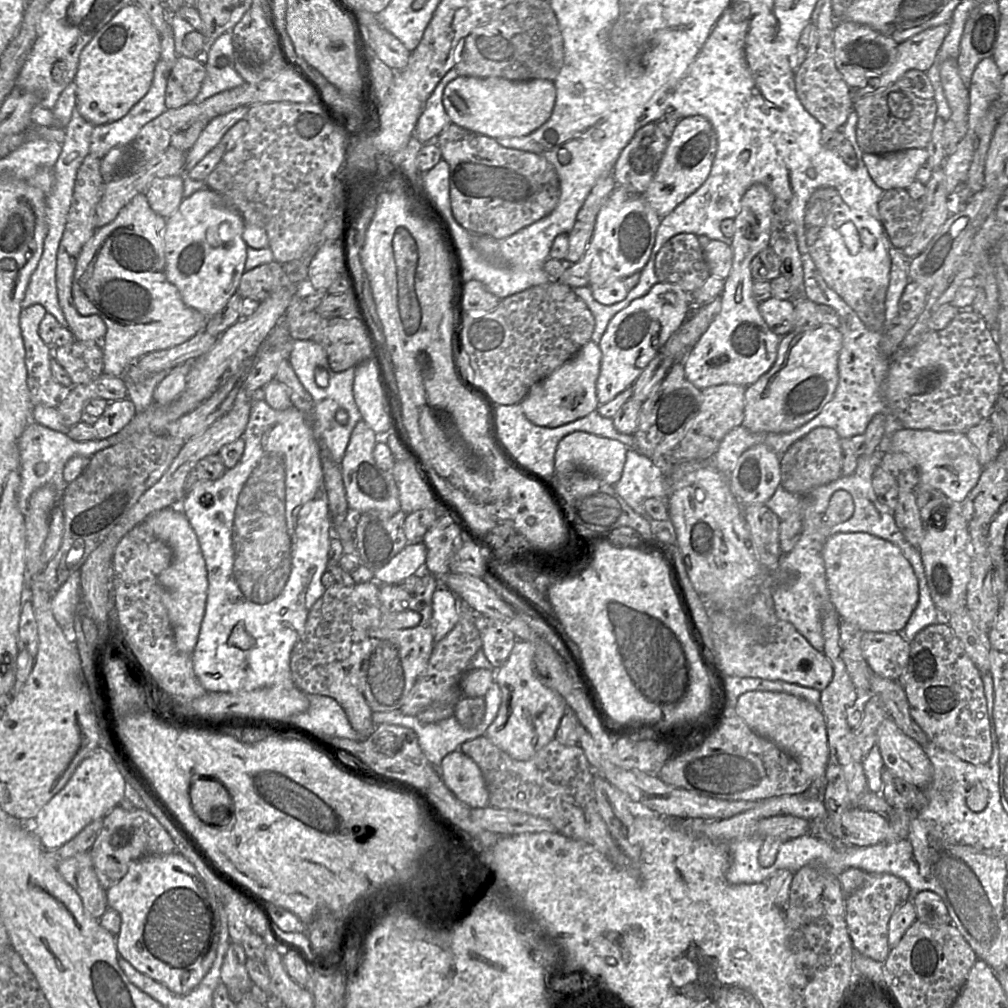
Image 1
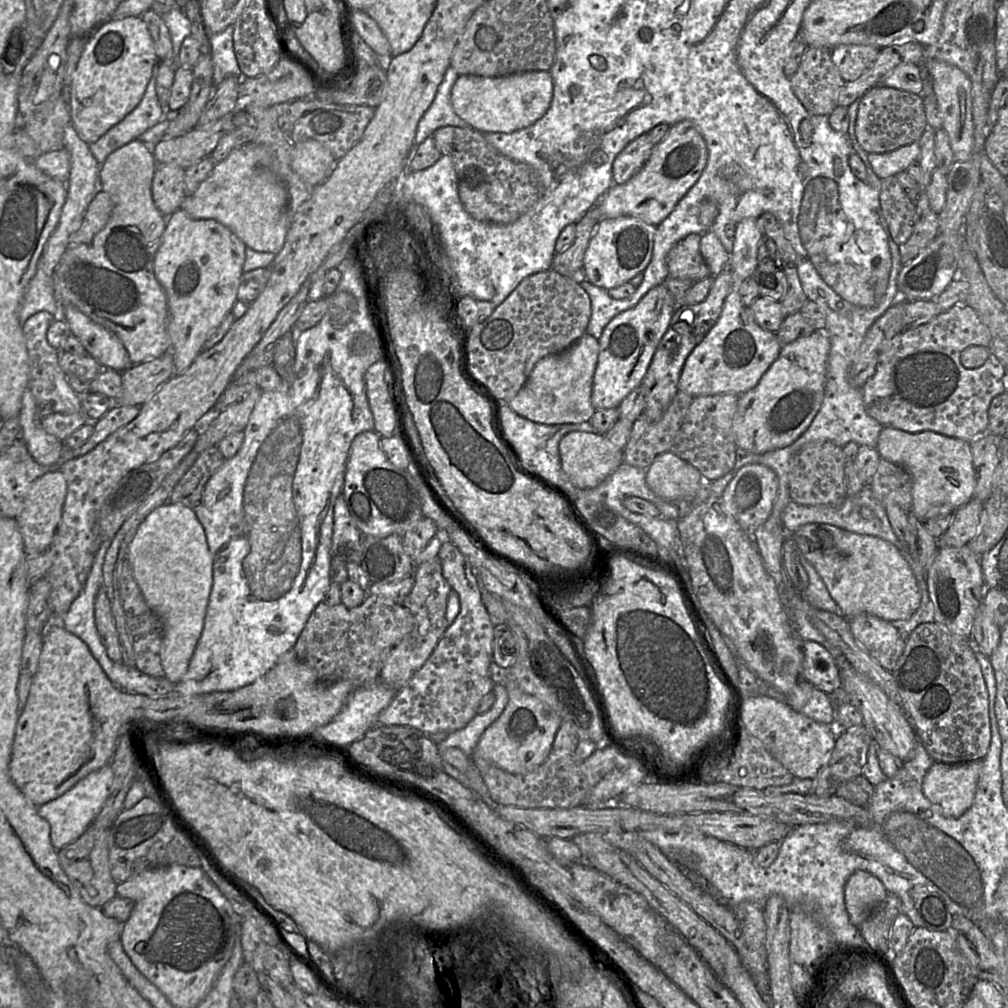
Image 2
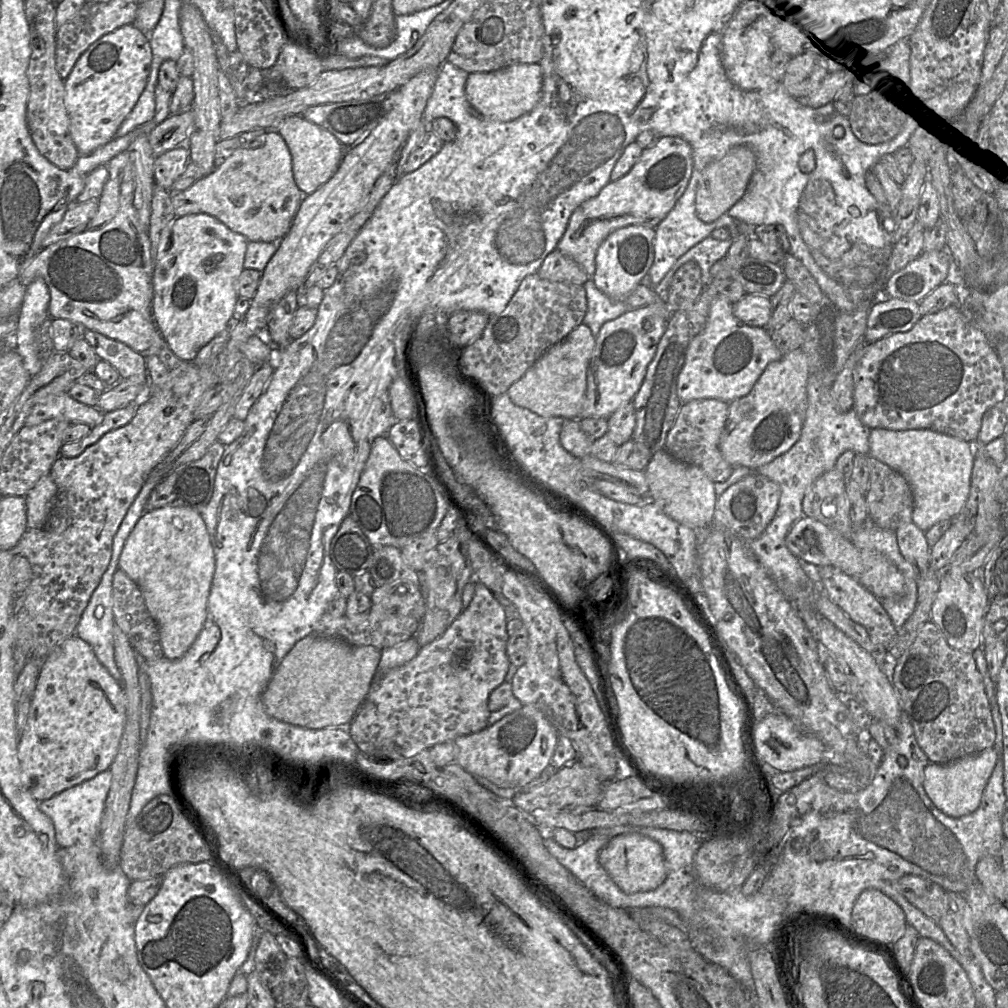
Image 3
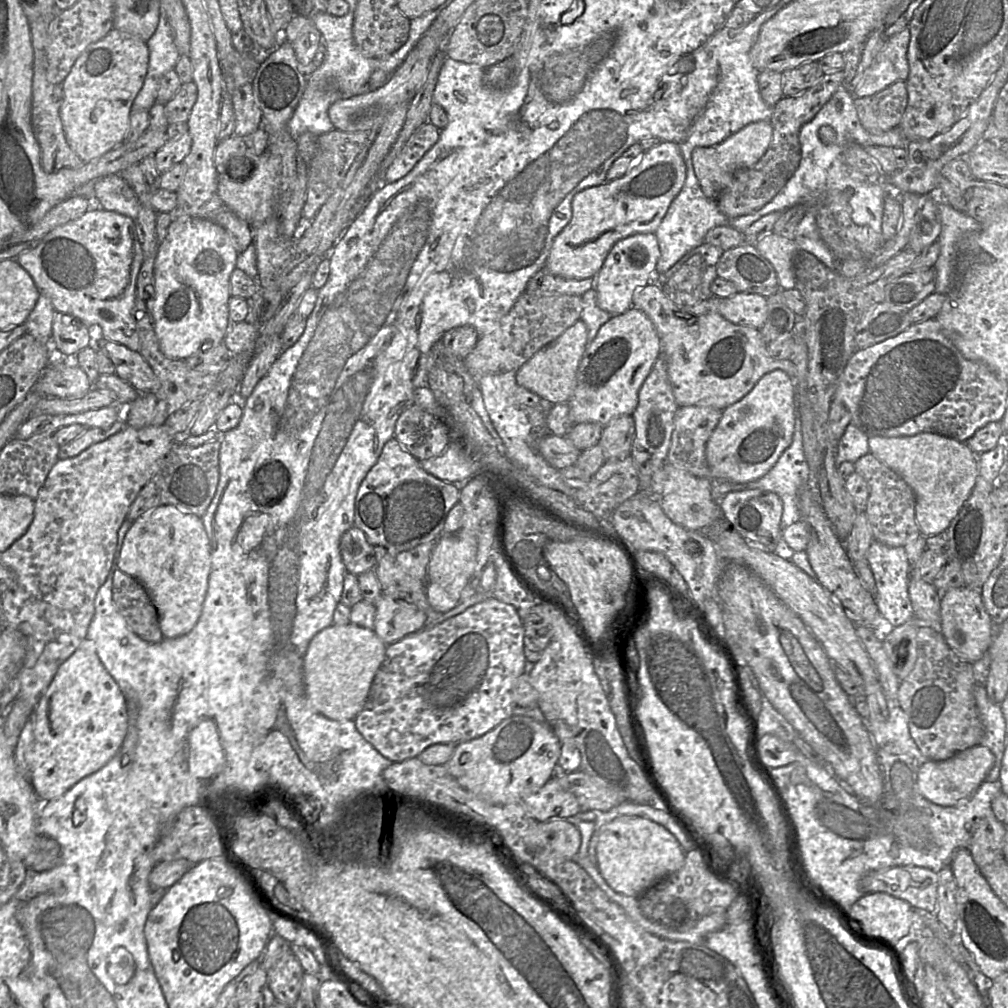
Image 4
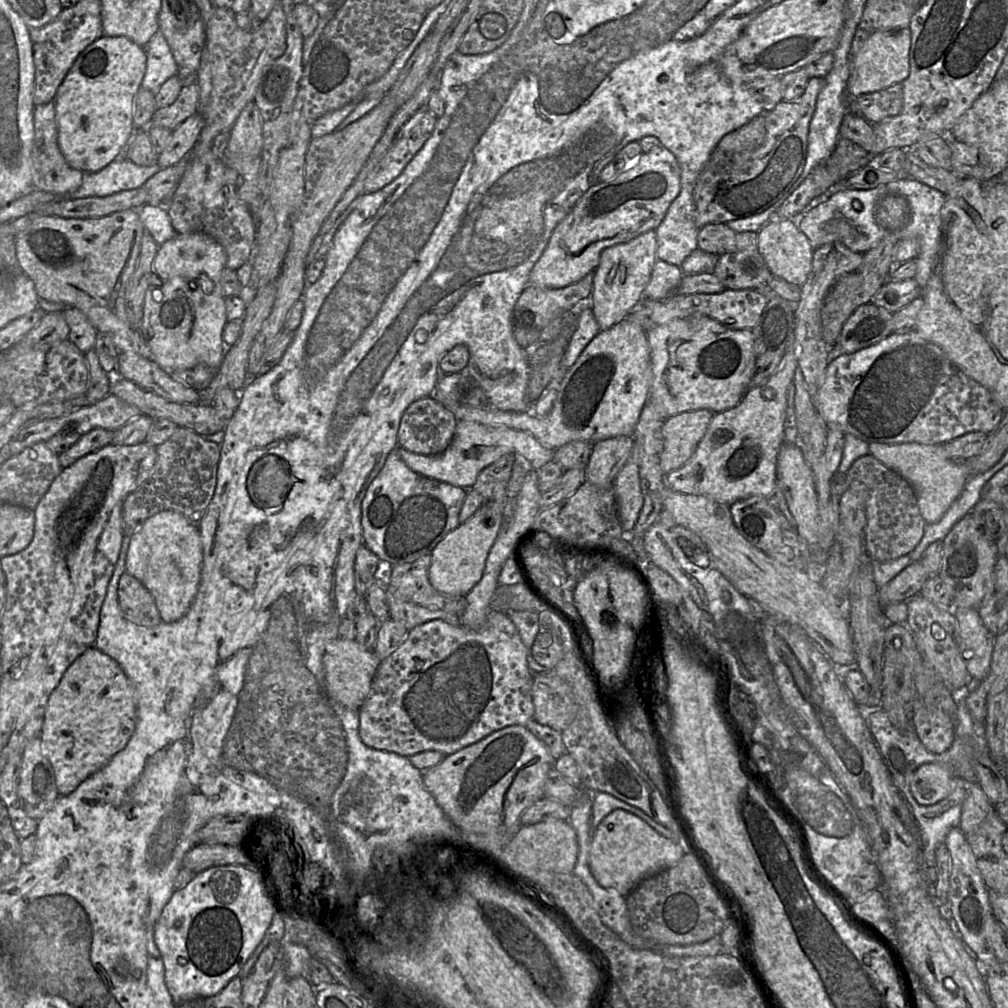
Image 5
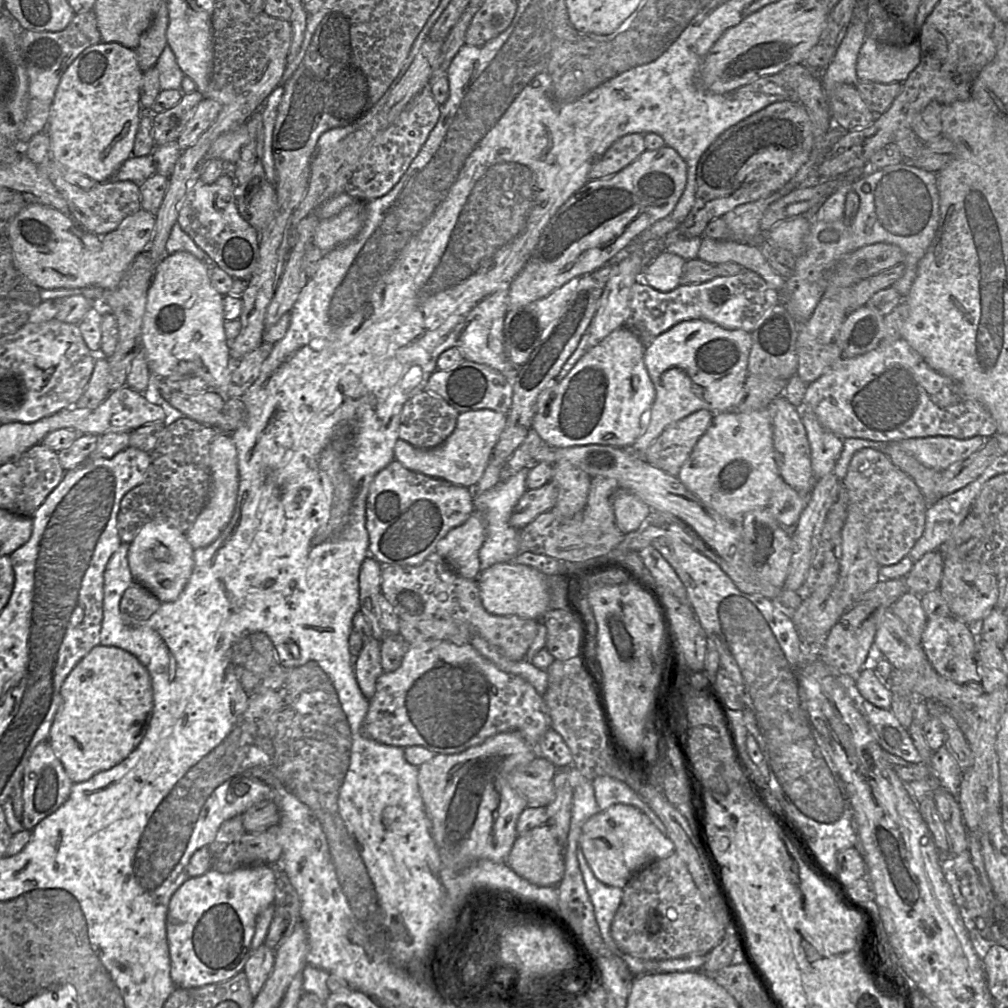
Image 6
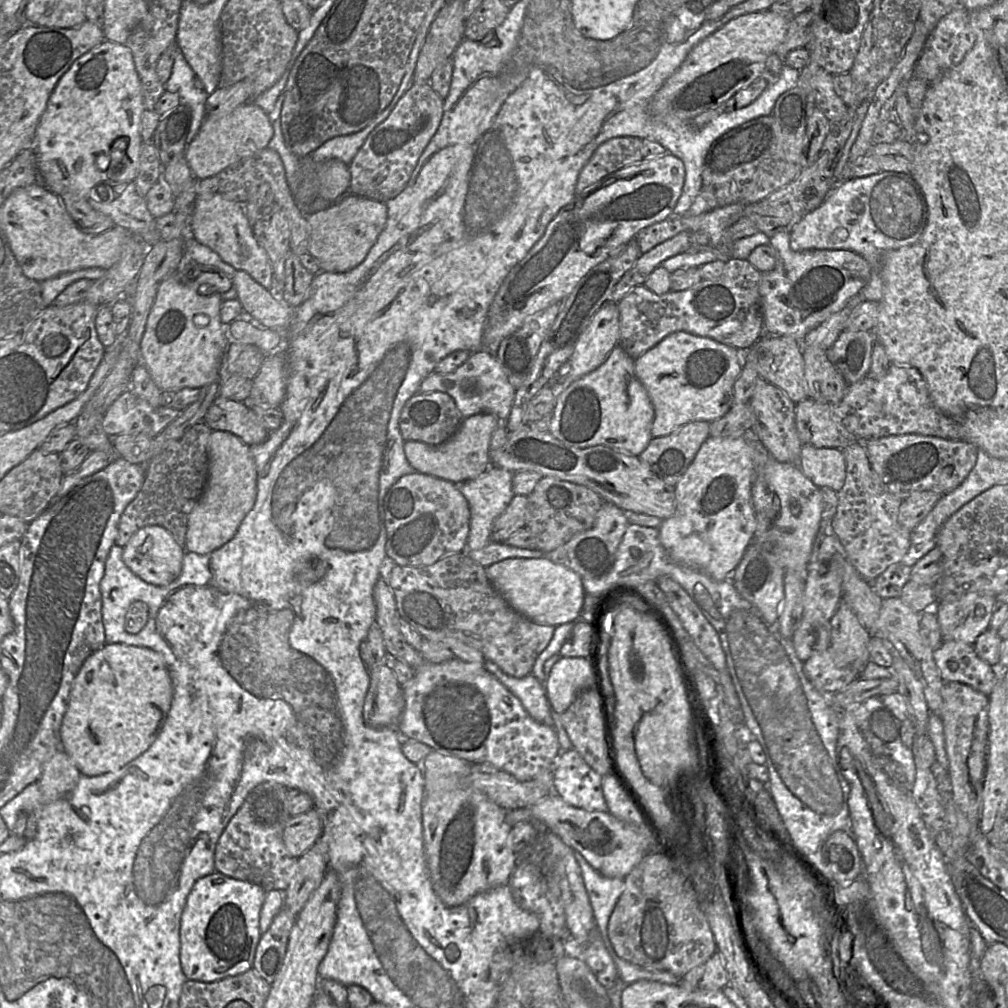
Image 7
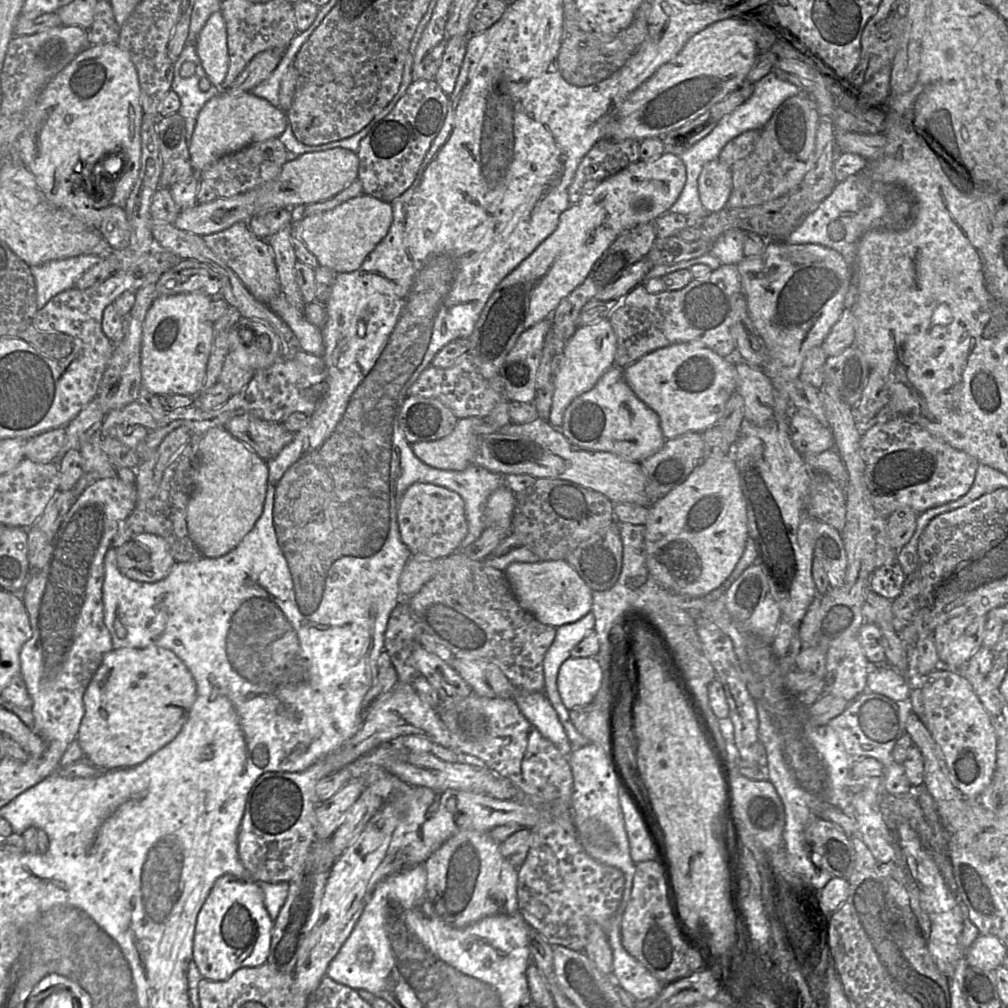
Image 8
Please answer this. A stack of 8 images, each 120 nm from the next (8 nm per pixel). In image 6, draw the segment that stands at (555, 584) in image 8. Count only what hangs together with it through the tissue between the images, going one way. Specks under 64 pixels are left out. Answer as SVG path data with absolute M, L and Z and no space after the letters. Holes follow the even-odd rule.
M514 562L497 563L480 572L478 586L487 612L541 621L550 609L549 578L539 570Z

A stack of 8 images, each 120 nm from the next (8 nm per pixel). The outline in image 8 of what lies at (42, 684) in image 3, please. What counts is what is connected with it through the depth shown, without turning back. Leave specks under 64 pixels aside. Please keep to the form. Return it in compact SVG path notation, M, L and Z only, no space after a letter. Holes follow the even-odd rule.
M148 646L106 653L84 696L84 716L76 740L84 758L104 770L141 764L181 731L196 700L196 683L170 650Z

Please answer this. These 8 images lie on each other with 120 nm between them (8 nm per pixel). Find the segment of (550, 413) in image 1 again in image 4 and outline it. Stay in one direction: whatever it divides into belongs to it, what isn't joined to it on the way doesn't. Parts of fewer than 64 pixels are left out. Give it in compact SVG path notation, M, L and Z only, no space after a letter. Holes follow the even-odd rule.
M579 319L520 367L516 372L517 384L553 404L568 402L574 392L577 370L587 346L587 327Z

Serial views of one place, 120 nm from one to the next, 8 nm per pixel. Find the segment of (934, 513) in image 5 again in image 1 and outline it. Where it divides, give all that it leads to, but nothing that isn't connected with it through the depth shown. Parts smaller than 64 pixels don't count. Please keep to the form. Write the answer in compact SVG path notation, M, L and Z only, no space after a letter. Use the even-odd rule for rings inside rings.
M902 428L890 440L889 451L912 458L919 469L919 485L941 491L954 505L960 506L977 485L983 467L966 433L935 432Z

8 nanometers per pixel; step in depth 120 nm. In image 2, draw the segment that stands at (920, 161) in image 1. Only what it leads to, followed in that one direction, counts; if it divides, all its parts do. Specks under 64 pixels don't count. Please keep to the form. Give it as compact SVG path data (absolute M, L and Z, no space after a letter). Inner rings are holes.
M914 142L891 152L870 153L868 161L878 178L884 179L906 171L911 163L918 162L919 157L920 147Z

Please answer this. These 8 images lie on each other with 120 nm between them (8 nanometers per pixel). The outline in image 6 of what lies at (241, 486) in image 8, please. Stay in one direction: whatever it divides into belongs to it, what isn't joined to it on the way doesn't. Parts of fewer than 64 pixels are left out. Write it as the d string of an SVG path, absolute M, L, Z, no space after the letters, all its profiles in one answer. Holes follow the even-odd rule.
M218 431L210 446L210 494L204 508L186 532L187 540L194 549L206 547L214 542L231 519L235 509L239 486L238 453L231 434L233 433Z

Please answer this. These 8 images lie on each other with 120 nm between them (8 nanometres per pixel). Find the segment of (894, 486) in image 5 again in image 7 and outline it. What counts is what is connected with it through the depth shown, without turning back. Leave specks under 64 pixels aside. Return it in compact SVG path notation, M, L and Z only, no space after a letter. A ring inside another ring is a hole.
M863 441L854 442L842 451L846 462L846 476L843 487L838 491L839 501L832 527L847 560L865 581L872 583L890 565L902 561L910 546L911 532L905 530L898 521L899 508L903 500L884 488L871 468Z

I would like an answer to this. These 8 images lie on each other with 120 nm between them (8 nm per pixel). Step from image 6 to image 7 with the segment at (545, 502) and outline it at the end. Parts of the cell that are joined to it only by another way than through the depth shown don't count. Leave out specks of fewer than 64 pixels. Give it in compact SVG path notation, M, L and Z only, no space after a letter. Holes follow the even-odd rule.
M514 495L505 511L493 523L492 542L505 542L513 533L526 525L528 497Z

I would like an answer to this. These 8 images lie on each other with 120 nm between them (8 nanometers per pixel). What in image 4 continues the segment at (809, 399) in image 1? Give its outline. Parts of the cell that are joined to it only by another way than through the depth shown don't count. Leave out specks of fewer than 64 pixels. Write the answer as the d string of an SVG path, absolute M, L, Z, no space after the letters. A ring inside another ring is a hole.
M781 369L766 373L741 400L723 410L706 444L707 462L715 478L734 483L757 480L767 474L792 442L795 392L791 377Z

